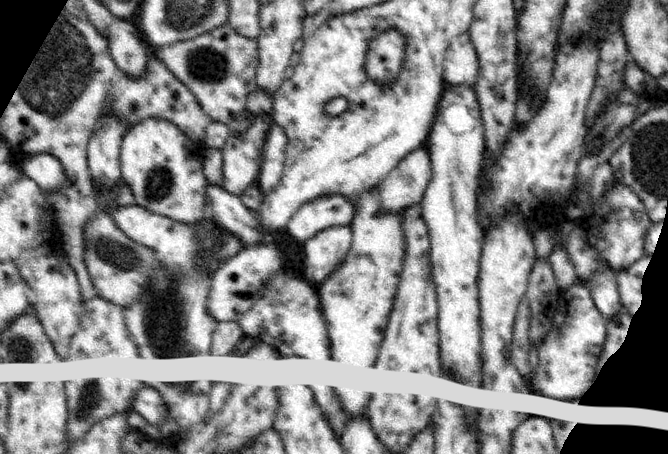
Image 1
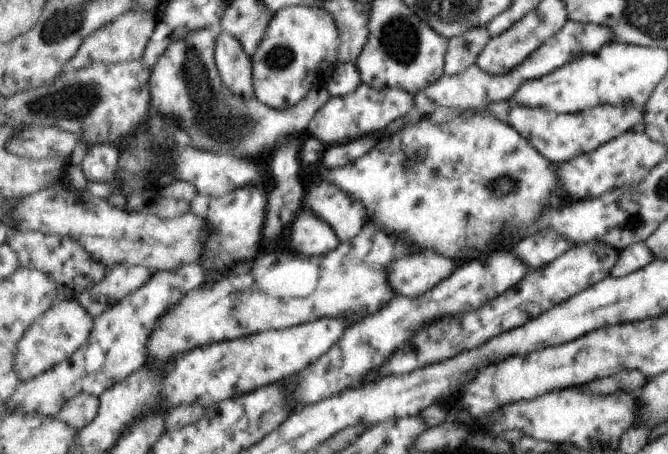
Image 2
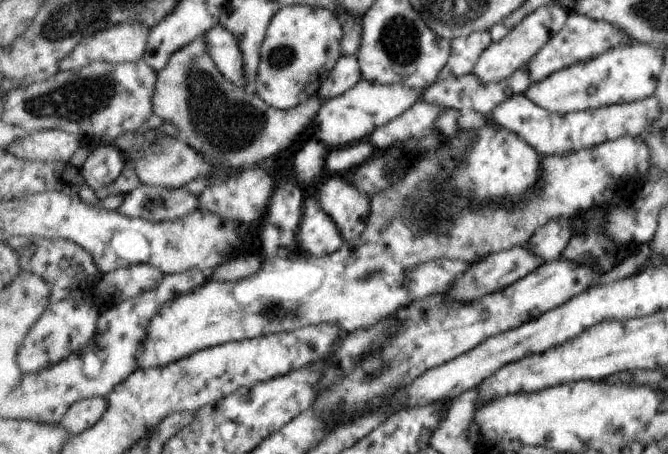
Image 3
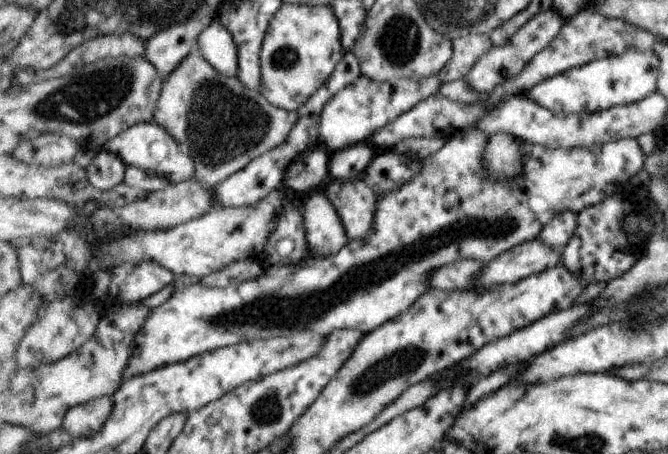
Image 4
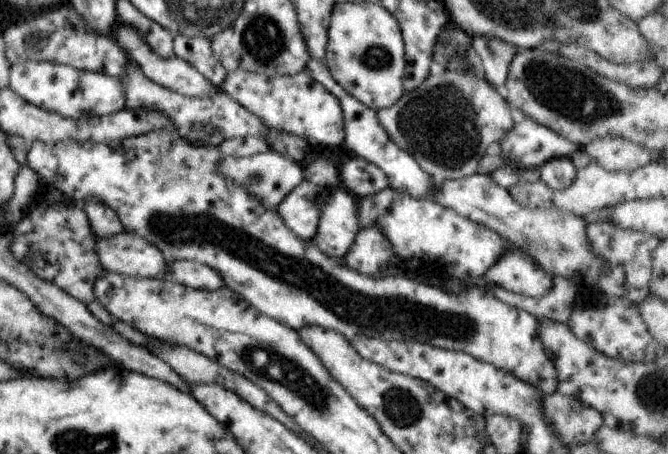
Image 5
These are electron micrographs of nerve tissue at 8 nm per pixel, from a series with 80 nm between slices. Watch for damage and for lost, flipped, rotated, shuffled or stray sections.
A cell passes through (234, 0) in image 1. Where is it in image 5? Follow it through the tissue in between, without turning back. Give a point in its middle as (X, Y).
(196, 52)

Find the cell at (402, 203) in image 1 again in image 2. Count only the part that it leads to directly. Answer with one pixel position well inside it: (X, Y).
(411, 277)

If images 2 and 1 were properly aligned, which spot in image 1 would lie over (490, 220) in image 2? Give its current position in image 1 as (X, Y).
(408, 82)

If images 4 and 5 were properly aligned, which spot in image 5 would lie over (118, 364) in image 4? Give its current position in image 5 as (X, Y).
(549, 364)

